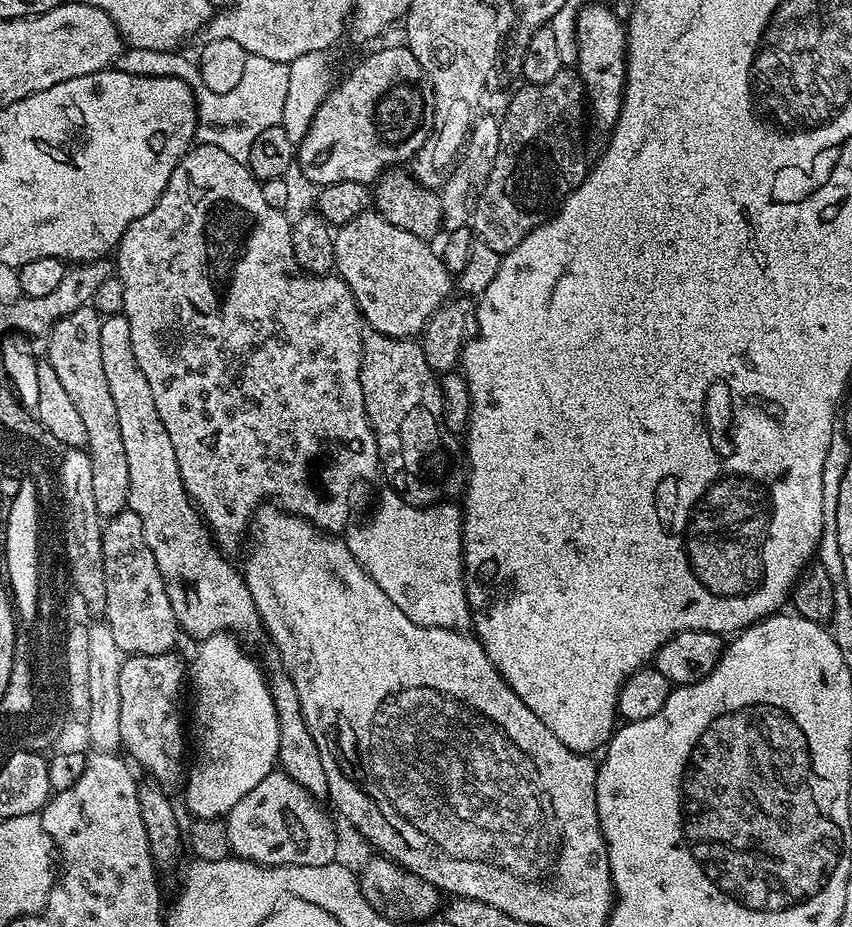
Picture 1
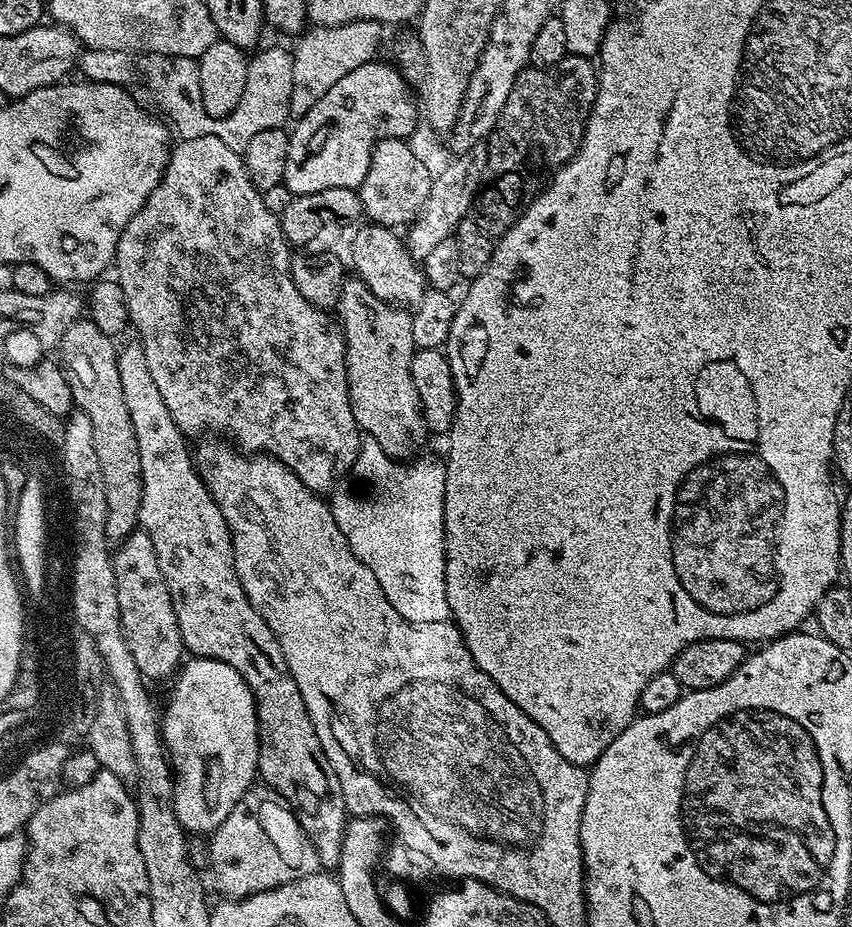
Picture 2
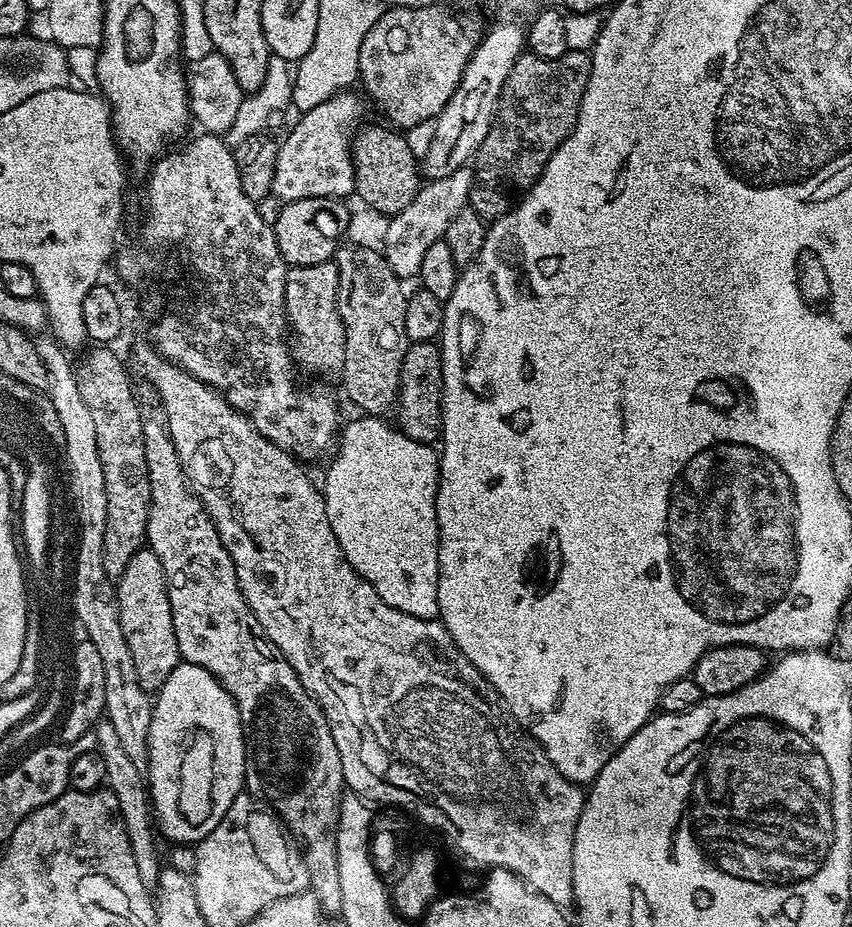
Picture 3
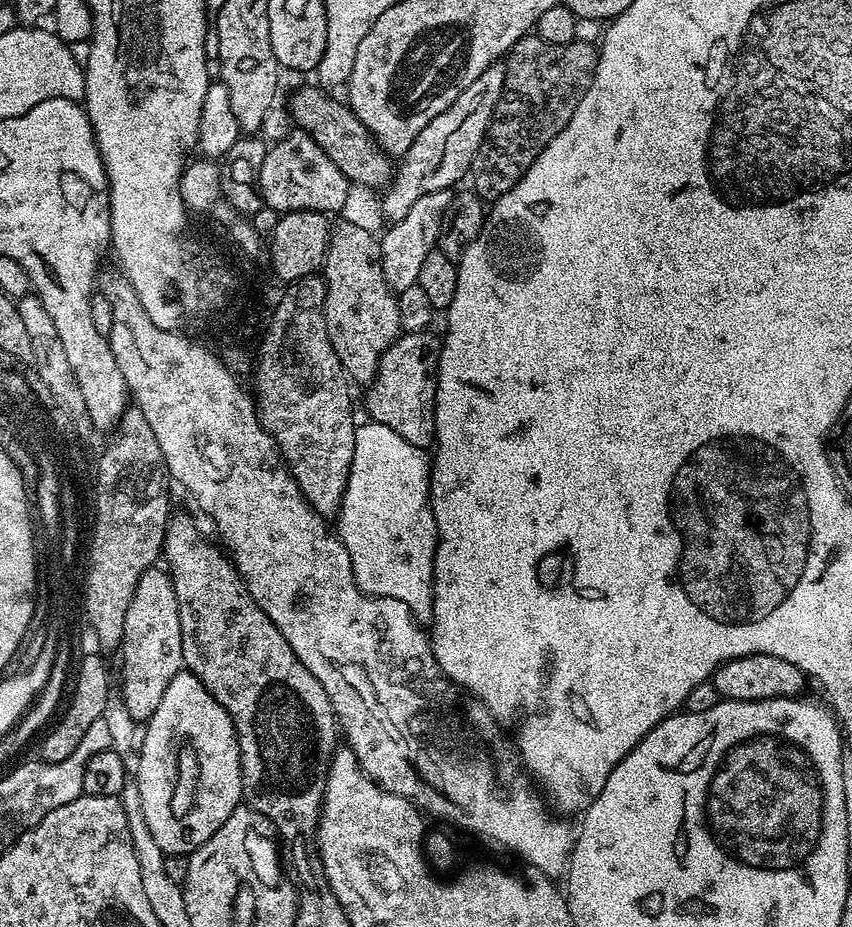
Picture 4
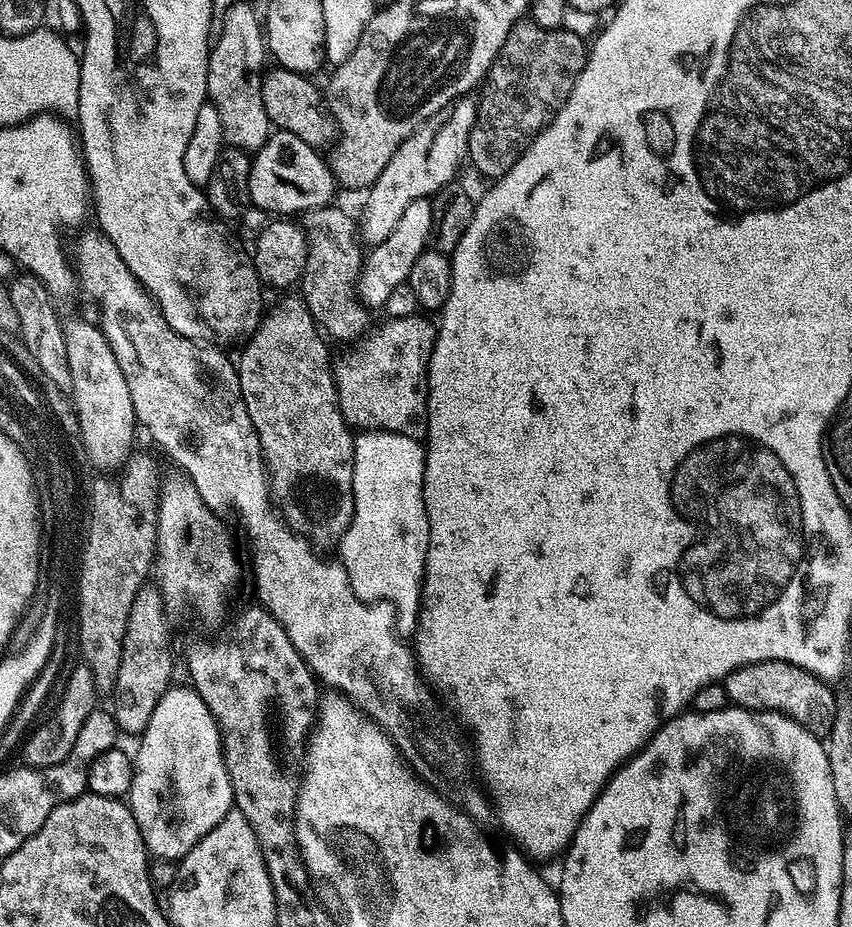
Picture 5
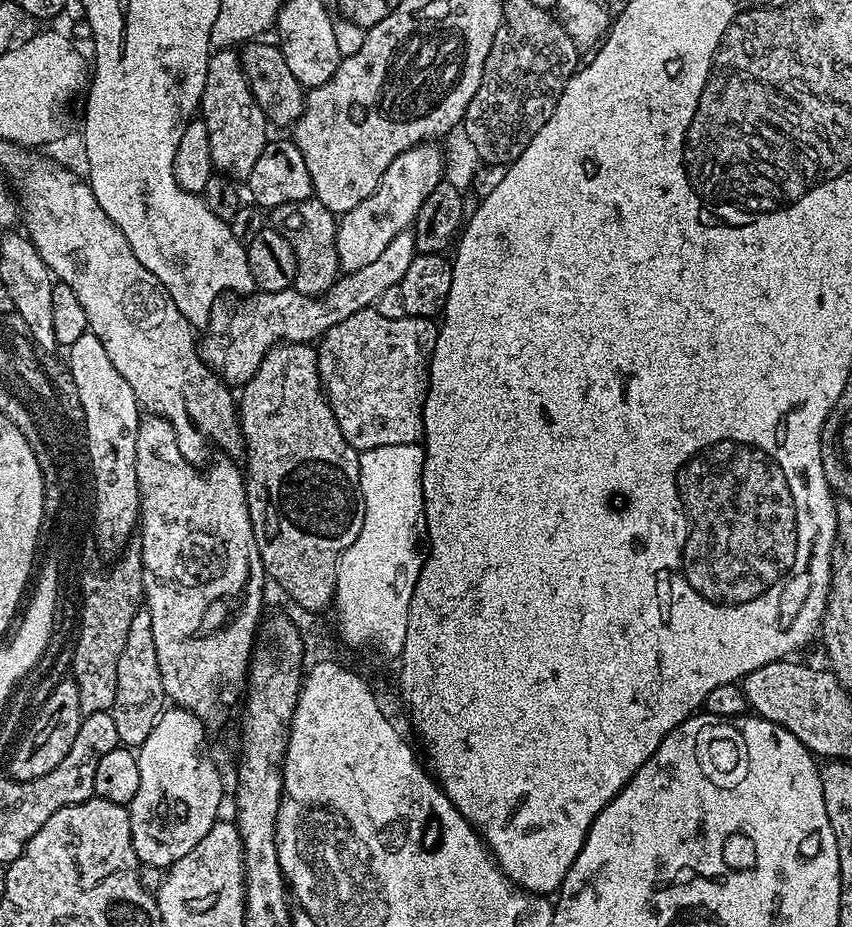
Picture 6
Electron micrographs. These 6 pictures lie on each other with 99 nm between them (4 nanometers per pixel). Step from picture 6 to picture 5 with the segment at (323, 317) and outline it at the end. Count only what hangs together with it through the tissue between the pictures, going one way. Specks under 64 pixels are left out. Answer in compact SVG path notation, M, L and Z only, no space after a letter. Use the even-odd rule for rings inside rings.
M431 199L415 200L406 206L398 226L390 230L390 238L386 242L375 245L372 252L363 257L358 281L358 299L361 304L372 310L383 309L386 298L398 287L408 282L410 270L414 270L414 262L429 247L432 238L432 202Z

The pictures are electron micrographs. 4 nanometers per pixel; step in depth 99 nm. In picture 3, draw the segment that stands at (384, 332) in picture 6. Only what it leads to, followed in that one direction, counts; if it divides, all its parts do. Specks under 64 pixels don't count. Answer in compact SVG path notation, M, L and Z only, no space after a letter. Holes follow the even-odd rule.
M432 342L409 343L404 354L404 369L400 372L400 391L398 403L394 408L395 415L400 415L399 431L412 440L423 444L435 445L442 436L442 358L440 349Z

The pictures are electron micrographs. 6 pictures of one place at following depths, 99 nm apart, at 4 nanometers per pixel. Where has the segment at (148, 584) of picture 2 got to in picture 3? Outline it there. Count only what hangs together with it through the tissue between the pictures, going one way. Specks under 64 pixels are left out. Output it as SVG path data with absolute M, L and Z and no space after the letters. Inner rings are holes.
M147 546L139 548L130 562L126 562L115 590L122 634L126 634L126 646L130 646L130 658L134 658L134 674L141 687L150 694L155 693L182 663L178 638L174 638L168 583L162 562L158 562L158 554L154 554Z

